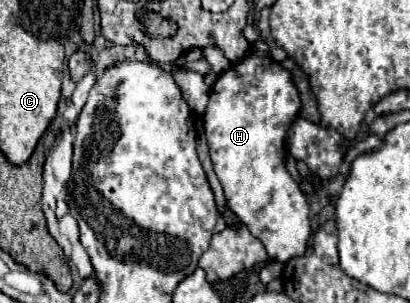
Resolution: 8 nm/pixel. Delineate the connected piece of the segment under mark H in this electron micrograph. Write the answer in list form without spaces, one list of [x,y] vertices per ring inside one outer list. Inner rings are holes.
[[[247,24],[243,34],[250,41],[250,53],[240,61],[232,63],[232,67],[228,67],[224,73],[220,73],[216,83],[212,85],[210,101],[204,113],[206,141],[210,147],[214,173],[218,175],[218,181],[224,189],[224,197],[228,201],[228,209],[238,215],[238,219],[248,227],[248,231],[256,239],[262,241],[270,259],[286,263],[292,257],[304,255],[310,237],[310,205],[306,201],[304,191],[290,177],[284,163],[288,129],[292,121],[300,115],[302,101],[292,81],[292,73],[288,73],[288,69],[284,69],[270,57],[270,47],[260,35],[260,29],[256,25]]]

